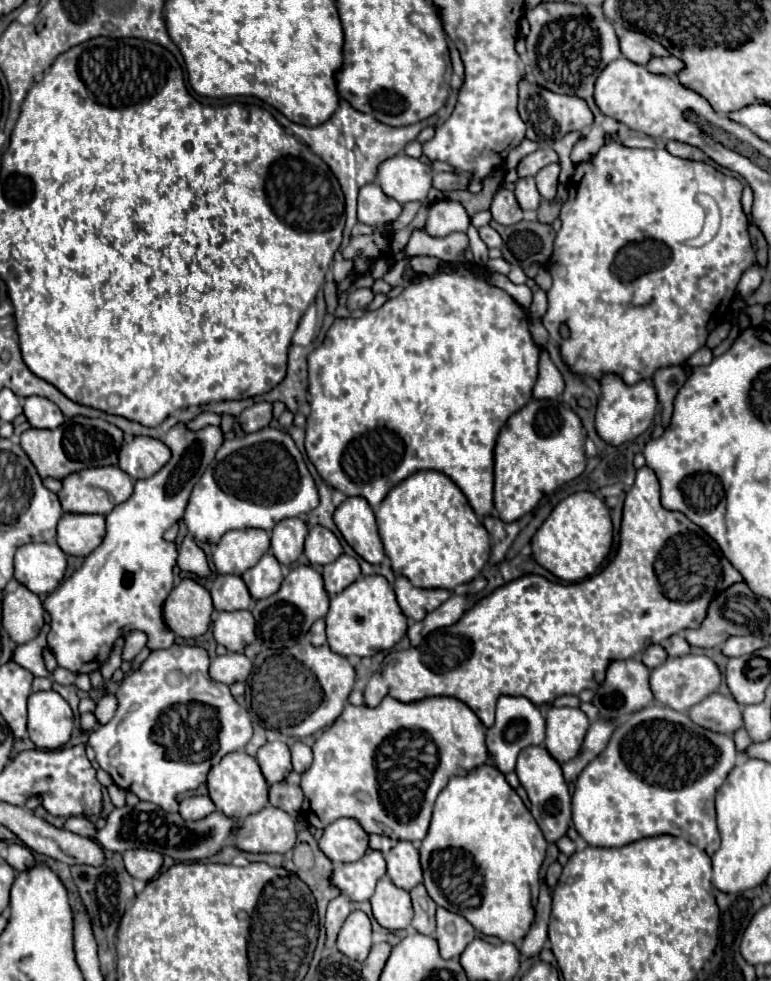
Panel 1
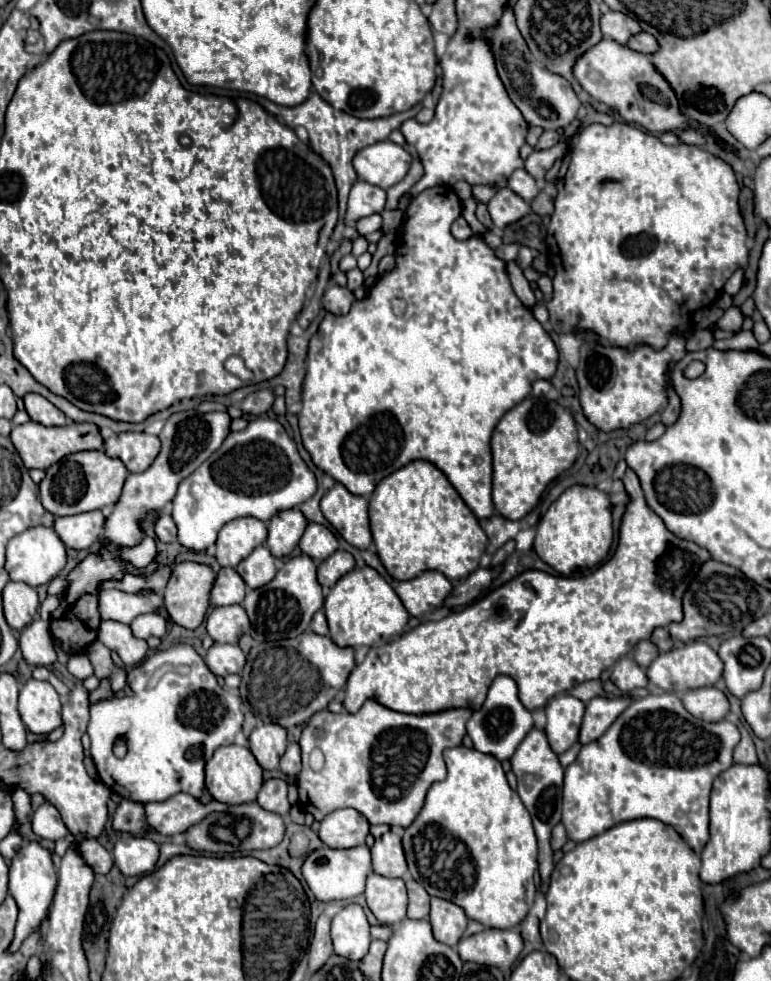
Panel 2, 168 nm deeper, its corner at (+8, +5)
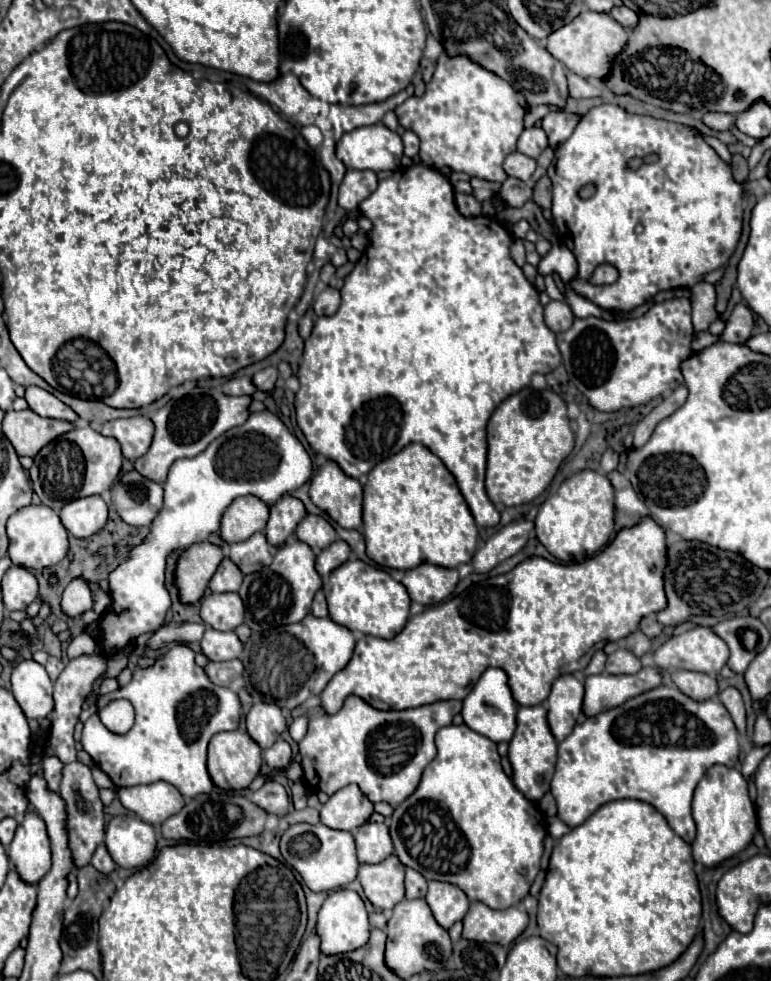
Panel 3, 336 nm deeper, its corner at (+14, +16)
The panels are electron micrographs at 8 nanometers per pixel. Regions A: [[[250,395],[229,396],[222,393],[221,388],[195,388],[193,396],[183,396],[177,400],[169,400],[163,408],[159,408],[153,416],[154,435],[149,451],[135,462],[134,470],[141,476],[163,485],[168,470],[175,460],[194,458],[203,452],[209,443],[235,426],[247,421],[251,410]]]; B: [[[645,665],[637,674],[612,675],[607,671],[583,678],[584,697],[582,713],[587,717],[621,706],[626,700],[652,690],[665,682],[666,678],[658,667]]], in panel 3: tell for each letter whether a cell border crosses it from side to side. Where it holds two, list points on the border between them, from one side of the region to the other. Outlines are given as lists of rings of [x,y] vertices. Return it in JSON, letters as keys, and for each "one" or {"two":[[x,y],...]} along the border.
{"A":"one","B":"one"}

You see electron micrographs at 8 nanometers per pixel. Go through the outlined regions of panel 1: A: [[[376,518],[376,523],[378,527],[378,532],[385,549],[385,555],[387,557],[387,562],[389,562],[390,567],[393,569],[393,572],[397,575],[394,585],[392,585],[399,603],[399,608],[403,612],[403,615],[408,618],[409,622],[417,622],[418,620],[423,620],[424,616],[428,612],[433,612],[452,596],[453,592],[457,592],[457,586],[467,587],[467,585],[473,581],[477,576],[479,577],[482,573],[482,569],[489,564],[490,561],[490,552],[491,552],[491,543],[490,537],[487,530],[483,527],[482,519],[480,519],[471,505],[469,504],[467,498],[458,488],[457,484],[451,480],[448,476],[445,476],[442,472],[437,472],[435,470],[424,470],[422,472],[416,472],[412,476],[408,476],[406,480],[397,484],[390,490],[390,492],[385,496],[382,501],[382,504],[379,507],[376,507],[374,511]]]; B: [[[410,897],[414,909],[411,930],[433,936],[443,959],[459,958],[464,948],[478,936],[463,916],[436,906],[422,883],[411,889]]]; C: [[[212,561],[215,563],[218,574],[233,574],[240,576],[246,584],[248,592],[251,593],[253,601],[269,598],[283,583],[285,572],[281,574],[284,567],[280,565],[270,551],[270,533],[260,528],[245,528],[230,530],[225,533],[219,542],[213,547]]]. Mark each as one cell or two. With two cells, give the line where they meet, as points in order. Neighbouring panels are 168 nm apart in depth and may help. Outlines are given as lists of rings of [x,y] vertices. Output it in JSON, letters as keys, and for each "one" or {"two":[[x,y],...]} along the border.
{"A":{"two":[[397,576],[399,574],[404,575],[417,587],[449,589],[452,592]]},"B":{"two":[[437,906],[435,909],[435,930],[433,935]]},"C":{"two":[[269,551],[254,564],[240,576]]}}

